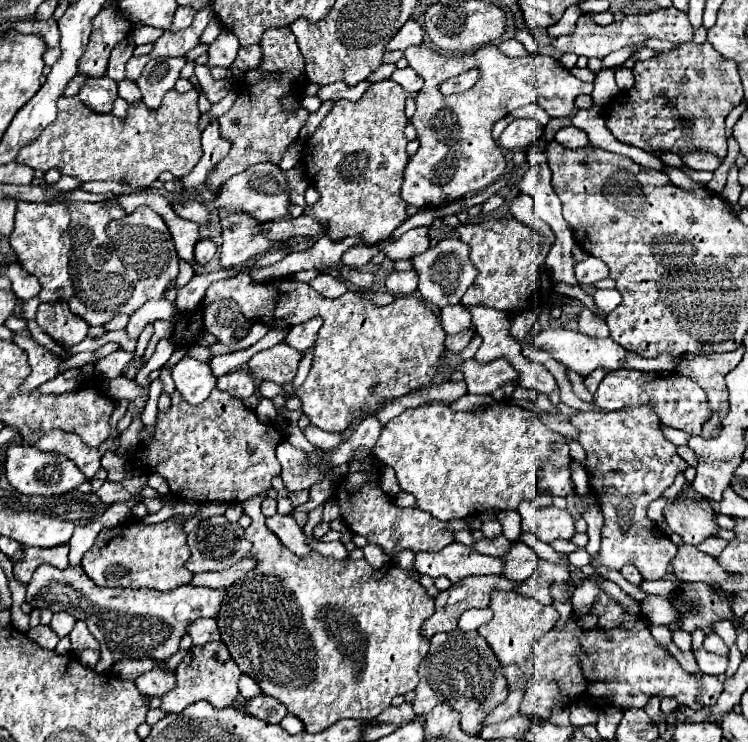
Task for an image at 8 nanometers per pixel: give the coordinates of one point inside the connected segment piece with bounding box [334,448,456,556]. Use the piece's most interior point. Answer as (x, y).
(368, 511)

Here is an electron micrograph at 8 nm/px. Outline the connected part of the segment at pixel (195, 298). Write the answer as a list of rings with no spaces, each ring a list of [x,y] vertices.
[[[222,268],[218,272],[208,272],[208,274],[196,274],[184,288],[178,290],[176,308],[186,310],[186,312],[196,310],[210,284],[214,284],[218,280],[224,280],[224,278],[230,278],[230,276],[236,276],[236,274],[238,274],[238,270],[226,270],[226,268]]]

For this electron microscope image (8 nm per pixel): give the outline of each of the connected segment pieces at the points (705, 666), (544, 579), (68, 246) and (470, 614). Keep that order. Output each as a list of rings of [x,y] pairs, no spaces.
[[[696,650],[694,656],[700,672],[704,674],[724,674],[728,666],[727,656],[706,652],[706,650]]]
[[[564,558],[562,564],[554,564],[548,560],[540,560],[536,572],[532,574],[532,578],[524,580],[516,592],[524,594],[524,596],[534,596],[540,604],[550,604],[552,596],[550,596],[550,588],[556,582],[566,582],[570,580],[570,572],[568,572],[568,558]]]
[[[18,200],[16,202],[16,226],[14,226],[14,232],[10,234],[10,246],[12,250],[16,252],[18,256],[18,264],[32,276],[38,278],[38,282],[42,284],[42,292],[40,292],[40,300],[42,302],[56,302],[56,300],[72,300],[72,298],[78,298],[76,302],[76,308],[74,308],[74,314],[82,316],[90,326],[102,326],[104,322],[112,320],[114,316],[118,314],[134,314],[144,302],[152,300],[152,298],[162,298],[164,292],[166,292],[166,286],[172,278],[178,276],[178,256],[176,256],[176,248],[172,244],[172,236],[168,232],[168,226],[164,224],[164,220],[154,212],[150,210],[148,206],[140,206],[136,208],[132,214],[126,214],[124,208],[120,204],[114,204],[114,202],[98,202],[98,204],[92,204],[92,202],[56,202],[56,204],[36,204],[36,202],[22,202]]]
[[[466,610],[460,620],[458,620],[458,628],[462,630],[478,630],[480,624],[486,624],[488,620],[492,620],[492,612],[490,610]]]

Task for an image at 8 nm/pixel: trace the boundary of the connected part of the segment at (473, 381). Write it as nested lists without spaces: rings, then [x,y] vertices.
[[[496,358],[486,364],[466,360],[458,366],[458,370],[464,372],[464,380],[468,382],[468,394],[490,394],[508,382],[520,382],[518,370],[506,358]]]

